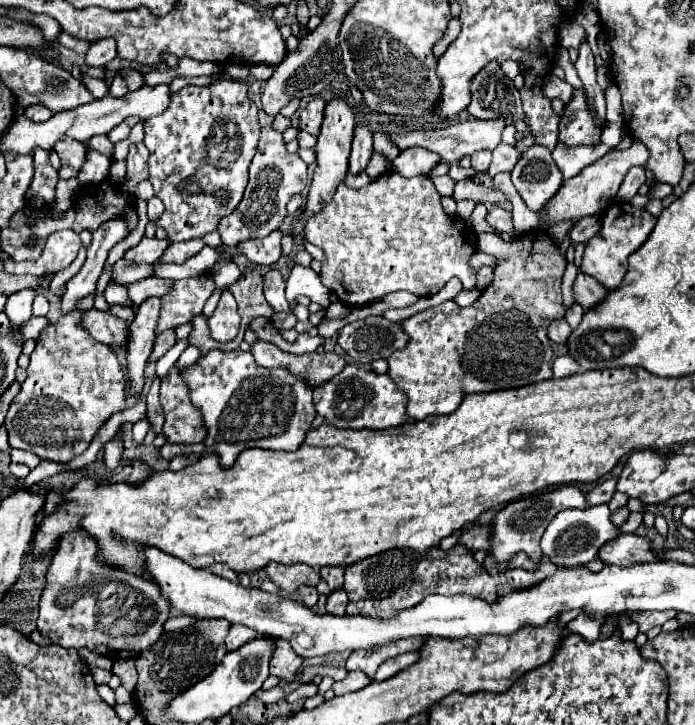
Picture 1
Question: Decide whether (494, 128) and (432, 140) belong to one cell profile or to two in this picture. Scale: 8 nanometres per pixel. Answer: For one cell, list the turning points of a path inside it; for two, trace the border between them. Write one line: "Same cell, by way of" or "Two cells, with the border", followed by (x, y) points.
Same cell, by way of (436, 135)

